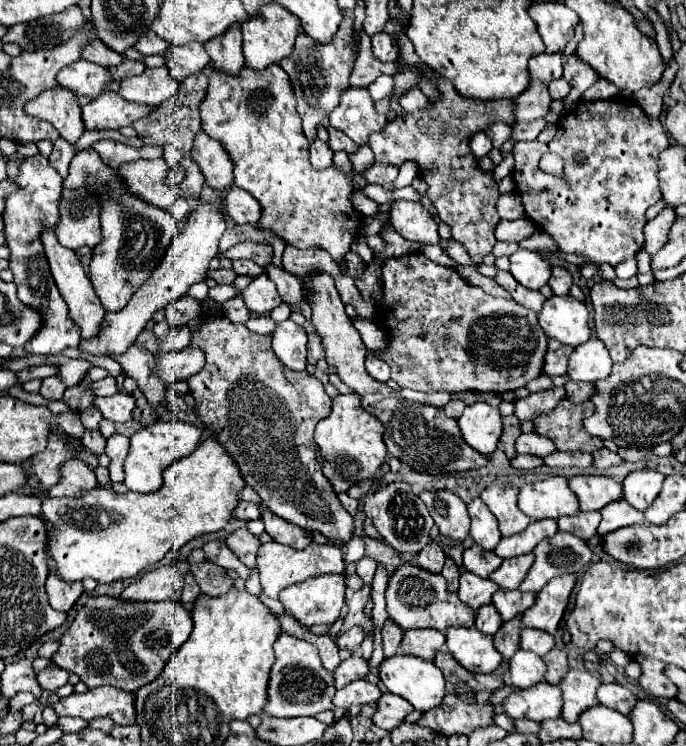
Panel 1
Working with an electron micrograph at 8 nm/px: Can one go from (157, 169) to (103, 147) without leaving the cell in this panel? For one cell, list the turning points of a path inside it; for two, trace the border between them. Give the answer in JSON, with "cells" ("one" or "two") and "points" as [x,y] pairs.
{"cells":"two","points":[[116,170],[116,168],[120,168],[122,164],[126,164],[128,162],[138,160],[153,160],[163,156]]}

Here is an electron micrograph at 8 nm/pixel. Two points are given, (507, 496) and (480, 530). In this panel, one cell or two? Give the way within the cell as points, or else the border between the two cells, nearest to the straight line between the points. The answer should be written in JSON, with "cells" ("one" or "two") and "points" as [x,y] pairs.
{"cells":"two","points":[[479,495],[483,503],[489,508],[489,511],[497,518],[502,537]]}

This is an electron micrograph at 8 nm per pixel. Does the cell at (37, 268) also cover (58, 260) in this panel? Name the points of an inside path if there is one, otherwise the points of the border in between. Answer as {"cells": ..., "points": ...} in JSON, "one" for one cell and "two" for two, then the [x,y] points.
{"cells":"two","points":[[55,229],[48,228],[42,230],[40,240],[55,283],[65,300],[66,308],[69,310],[69,315]]}

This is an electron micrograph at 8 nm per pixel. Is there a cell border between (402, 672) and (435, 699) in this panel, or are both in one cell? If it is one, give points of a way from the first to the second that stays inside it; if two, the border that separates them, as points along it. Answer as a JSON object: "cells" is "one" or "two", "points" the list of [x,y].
{"cells":"one","points":[[433,700]]}

